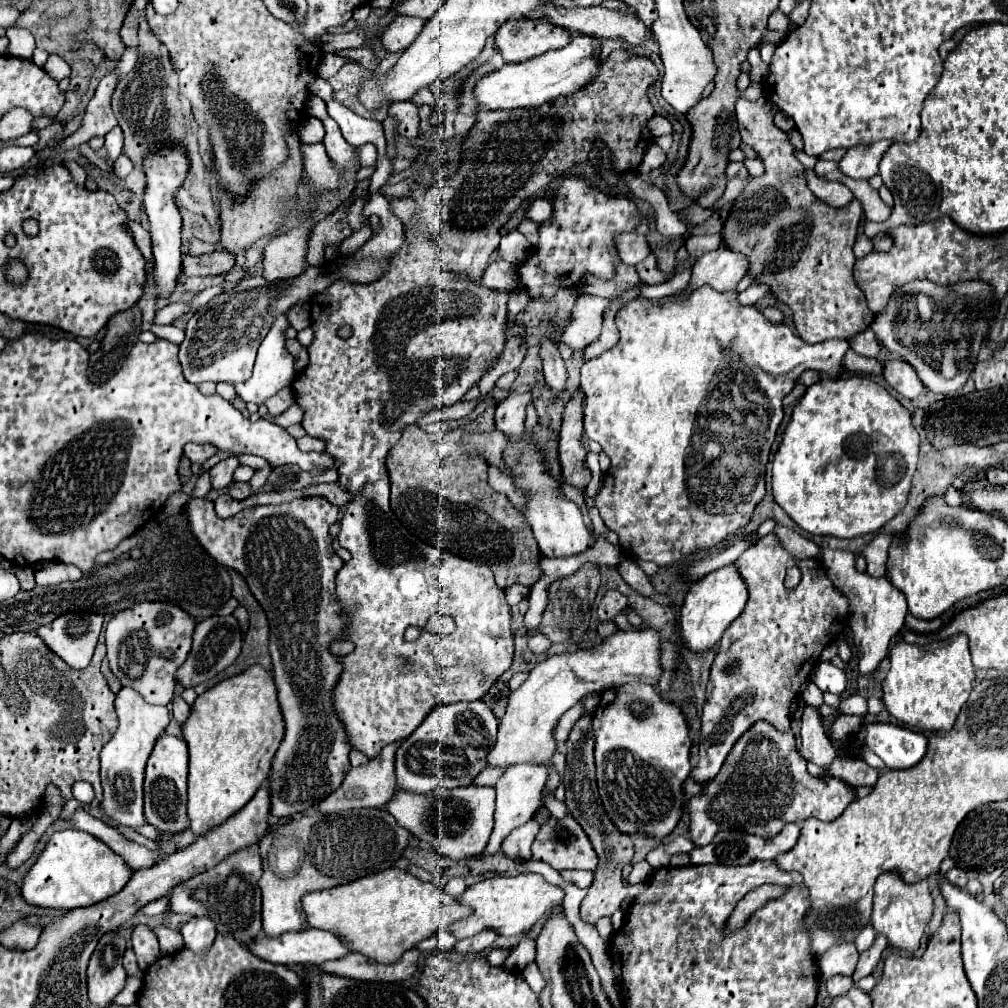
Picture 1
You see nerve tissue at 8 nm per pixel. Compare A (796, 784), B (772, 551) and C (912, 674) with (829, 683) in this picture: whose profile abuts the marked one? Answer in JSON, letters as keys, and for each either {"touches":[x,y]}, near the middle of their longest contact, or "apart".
{"A":"apart","B":{"touches":[812,669]},"C":"apart"}

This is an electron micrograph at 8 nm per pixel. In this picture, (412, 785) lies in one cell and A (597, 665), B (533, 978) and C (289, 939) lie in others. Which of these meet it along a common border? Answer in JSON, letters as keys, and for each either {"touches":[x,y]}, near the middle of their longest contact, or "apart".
{"A":{"touches":[493,744]},"B":"apart","C":"apart"}

